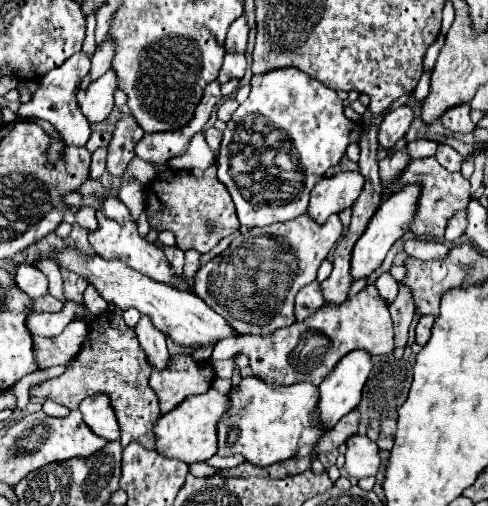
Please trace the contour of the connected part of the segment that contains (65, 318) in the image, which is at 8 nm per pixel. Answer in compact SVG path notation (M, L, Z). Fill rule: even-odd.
M67 302L65 308L57 314L49 314L49 312L33 312L29 316L29 330L37 336L43 336L43 338L53 338L53 336L59 336L63 332L63 328L73 320L73 314L77 310L77 304L75 302Z

